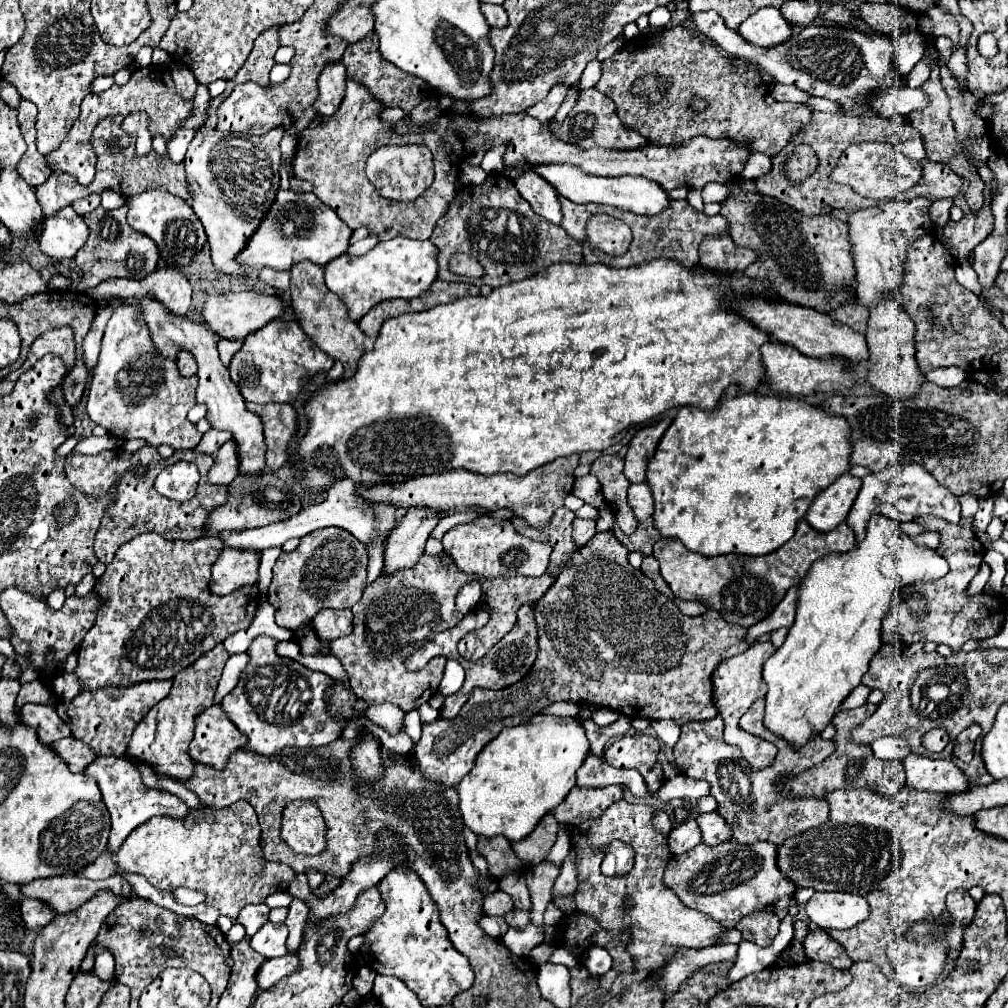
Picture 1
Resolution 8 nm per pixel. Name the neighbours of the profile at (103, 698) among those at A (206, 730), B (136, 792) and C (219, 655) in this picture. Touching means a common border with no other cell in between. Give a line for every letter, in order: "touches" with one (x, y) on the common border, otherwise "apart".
A: apart
B: touches (111, 755)
C: touches (145, 715)

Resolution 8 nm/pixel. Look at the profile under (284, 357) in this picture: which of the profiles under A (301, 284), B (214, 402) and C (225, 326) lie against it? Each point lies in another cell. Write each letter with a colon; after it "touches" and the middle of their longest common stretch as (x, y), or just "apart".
A: touches (313, 340)
B: touches (236, 385)
C: touches (261, 326)

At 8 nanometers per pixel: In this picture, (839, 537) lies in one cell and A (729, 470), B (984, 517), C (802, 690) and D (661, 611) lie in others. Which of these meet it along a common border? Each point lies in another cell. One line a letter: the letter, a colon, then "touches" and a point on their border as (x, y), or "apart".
A: touches (733, 553)
B: apart
C: touches (824, 556)
D: touches (725, 619)

